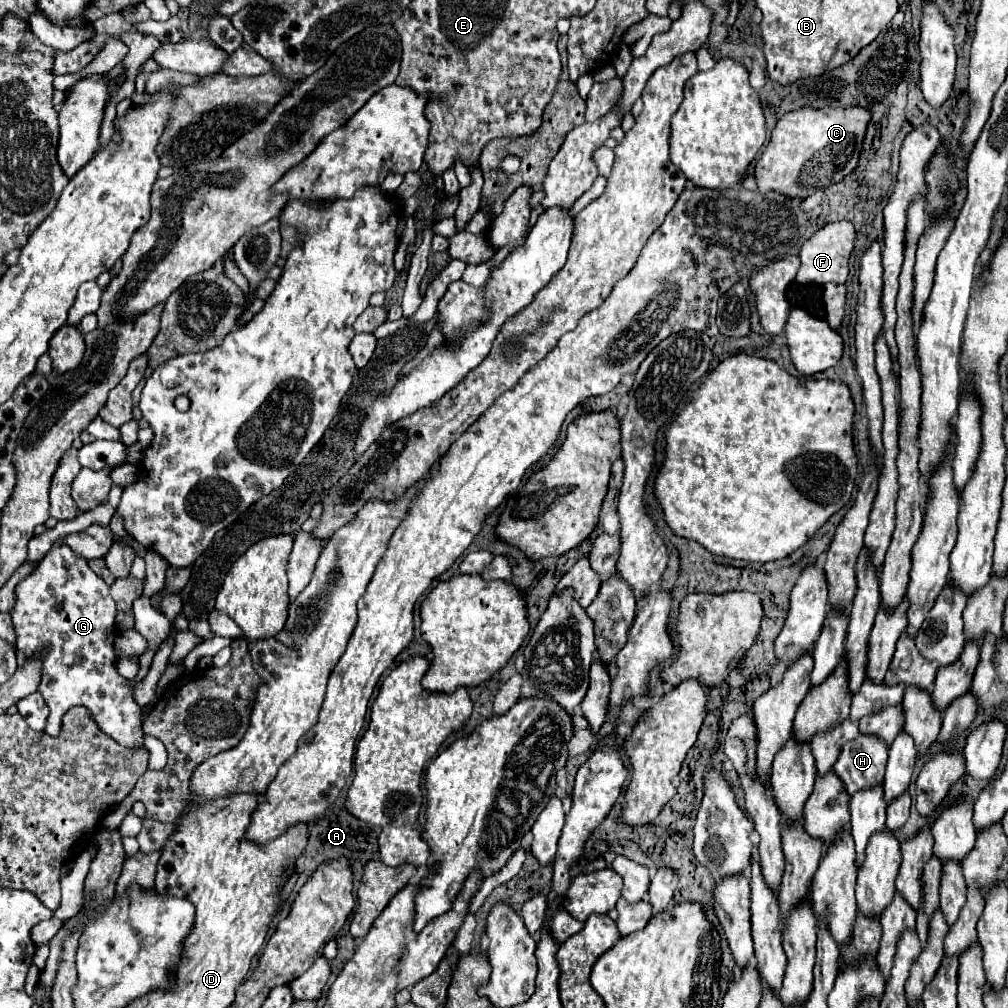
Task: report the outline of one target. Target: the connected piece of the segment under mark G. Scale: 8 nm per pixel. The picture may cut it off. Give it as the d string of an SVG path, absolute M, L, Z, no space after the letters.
M60 545L52 547L52 551L34 567L34 571L16 585L14 593L16 603L10 609L10 615L16 633L16 649L28 657L34 651L44 649L44 669L38 687L38 691L44 695L44 701L50 707L50 717L44 731L52 737L58 737L64 713L70 707L82 705L88 709L96 725L118 745L126 749L142 749L144 747L142 707L132 699L134 687L126 685L126 679L118 675L114 643L108 641L108 633L114 631L114 613L116 613L116 605L110 597L110 587L88 567L86 559L76 557L66 545Z

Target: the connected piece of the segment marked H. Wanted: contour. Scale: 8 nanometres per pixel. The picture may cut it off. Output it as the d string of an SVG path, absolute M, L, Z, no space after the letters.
M858 735L840 749L834 773L844 781L848 795L884 779L884 765L888 761L888 745L874 735Z

